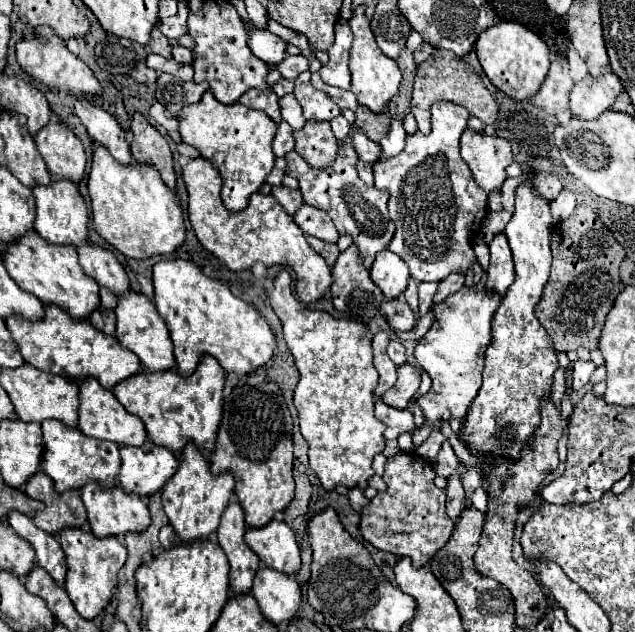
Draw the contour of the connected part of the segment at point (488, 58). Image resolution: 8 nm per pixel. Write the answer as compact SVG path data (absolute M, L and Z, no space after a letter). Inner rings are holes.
M502 21L482 31L480 39L476 41L476 55L492 85L516 99L526 99L536 95L550 67L548 45L534 31L512 21Z

